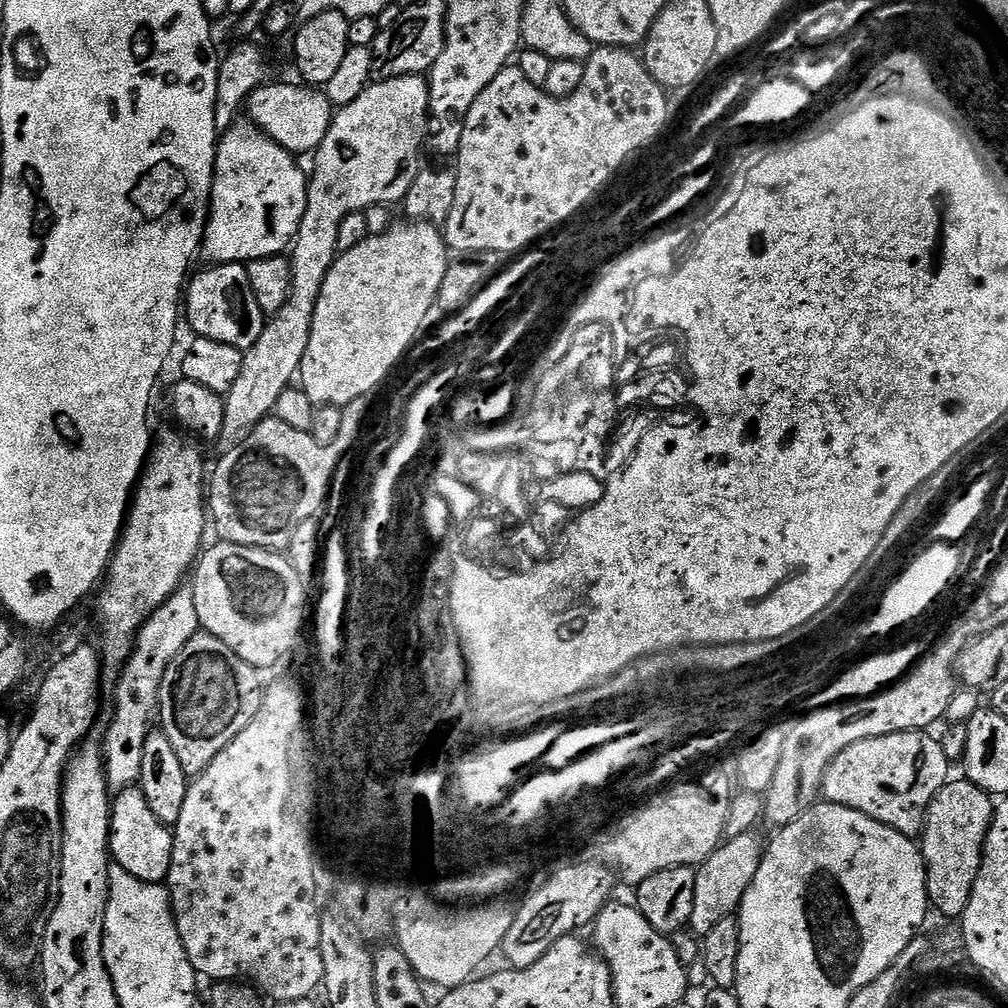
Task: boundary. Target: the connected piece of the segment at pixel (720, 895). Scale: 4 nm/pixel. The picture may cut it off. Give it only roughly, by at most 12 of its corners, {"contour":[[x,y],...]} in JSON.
{"contour":[[725,839],[696,868],[688,928],[733,915],[758,874],[762,840]]}

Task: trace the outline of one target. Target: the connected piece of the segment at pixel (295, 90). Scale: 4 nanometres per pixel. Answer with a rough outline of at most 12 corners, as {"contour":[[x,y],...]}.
{"contour":[[268,82],[246,116],[286,151],[312,154],[334,106],[312,86]]}

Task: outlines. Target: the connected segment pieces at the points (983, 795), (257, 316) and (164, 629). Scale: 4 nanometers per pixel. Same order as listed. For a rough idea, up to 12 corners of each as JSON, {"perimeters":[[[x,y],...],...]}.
{"perimeters":[[[949,779],[924,816],[928,899],[963,917],[993,797]],[[244,264],[204,266],[182,308],[196,336],[252,348],[266,323]],[[181,586],[136,633],[102,739],[109,789],[139,781],[160,683],[201,626]]]}

